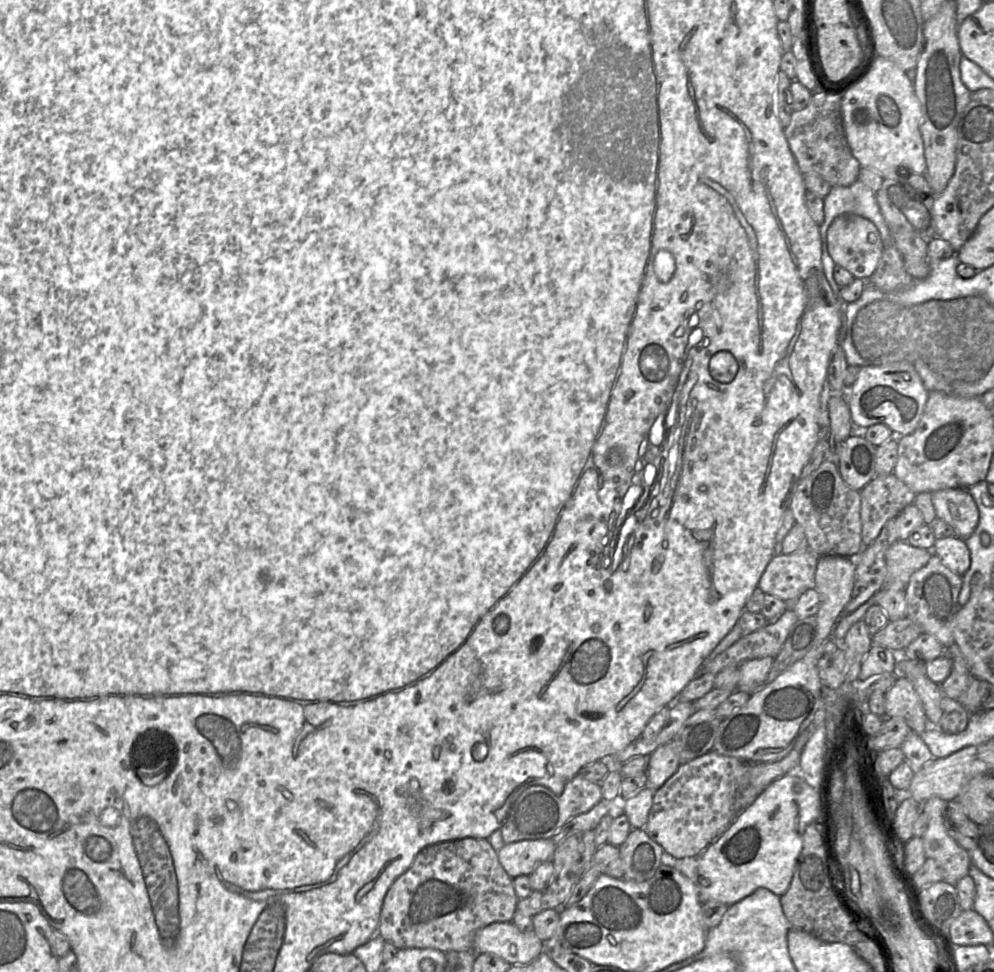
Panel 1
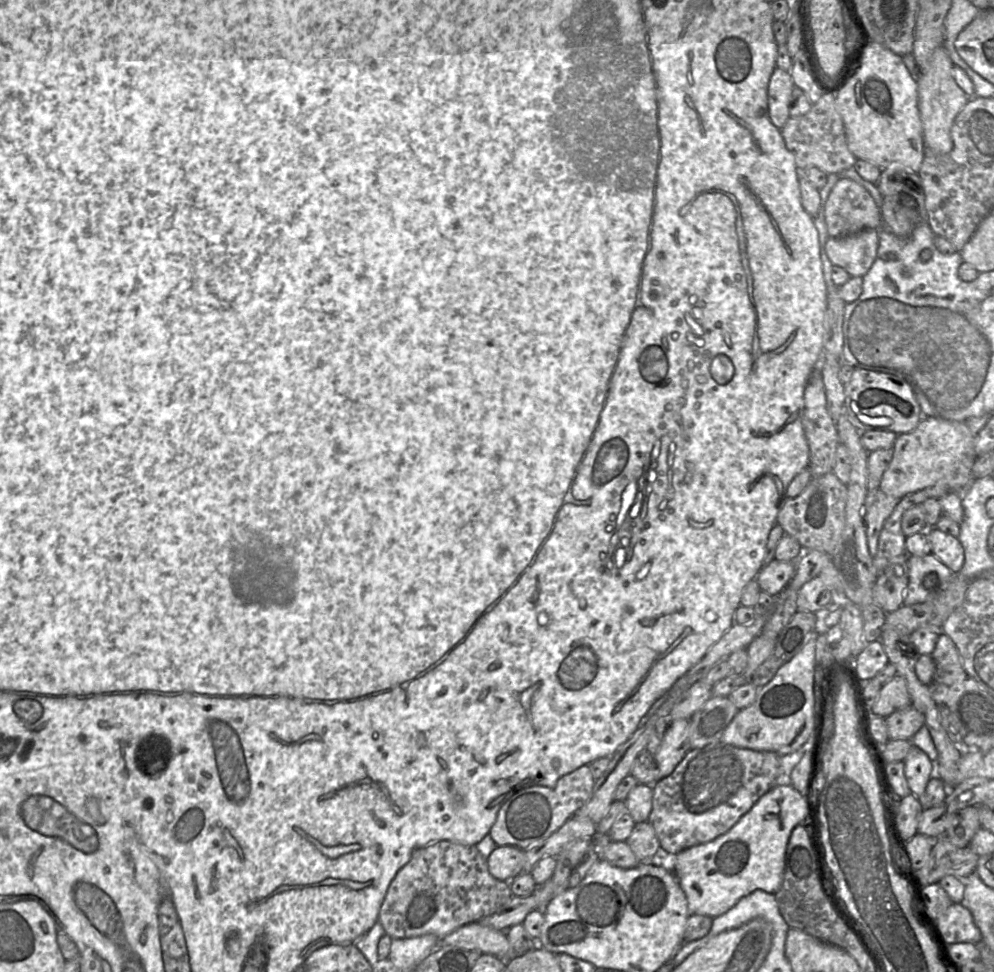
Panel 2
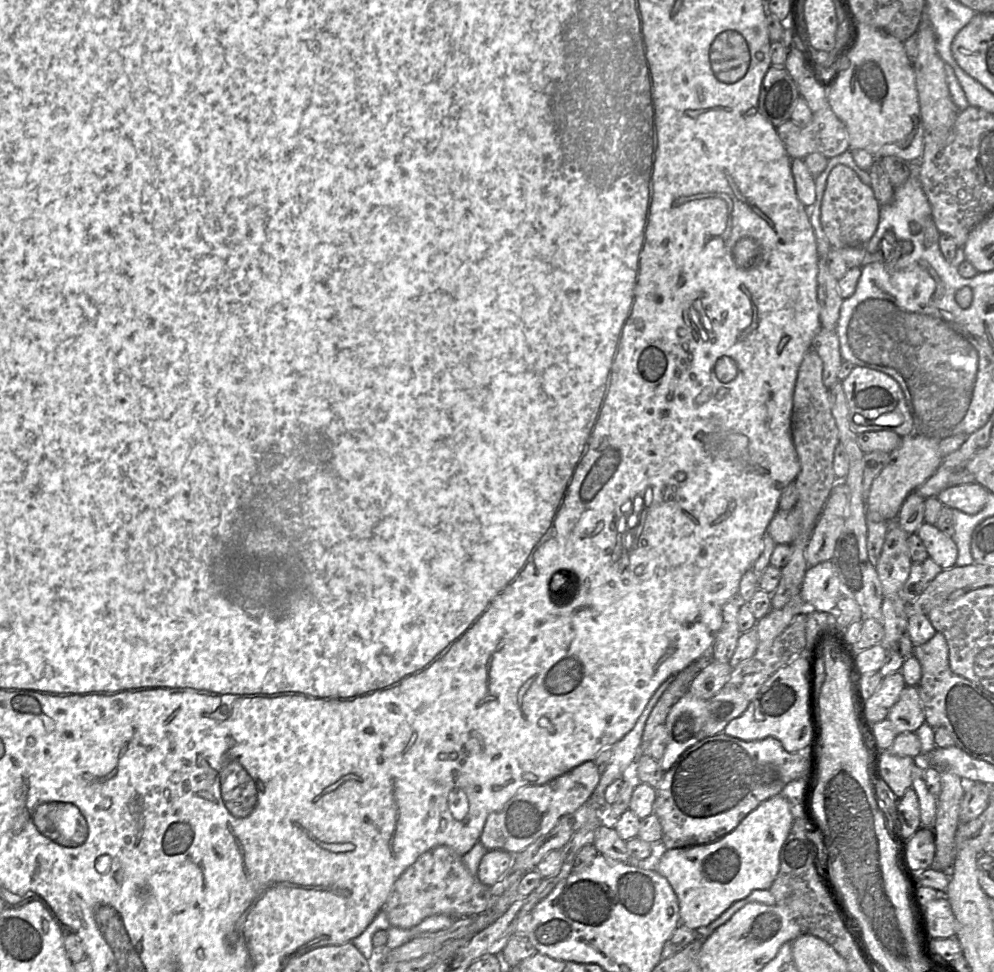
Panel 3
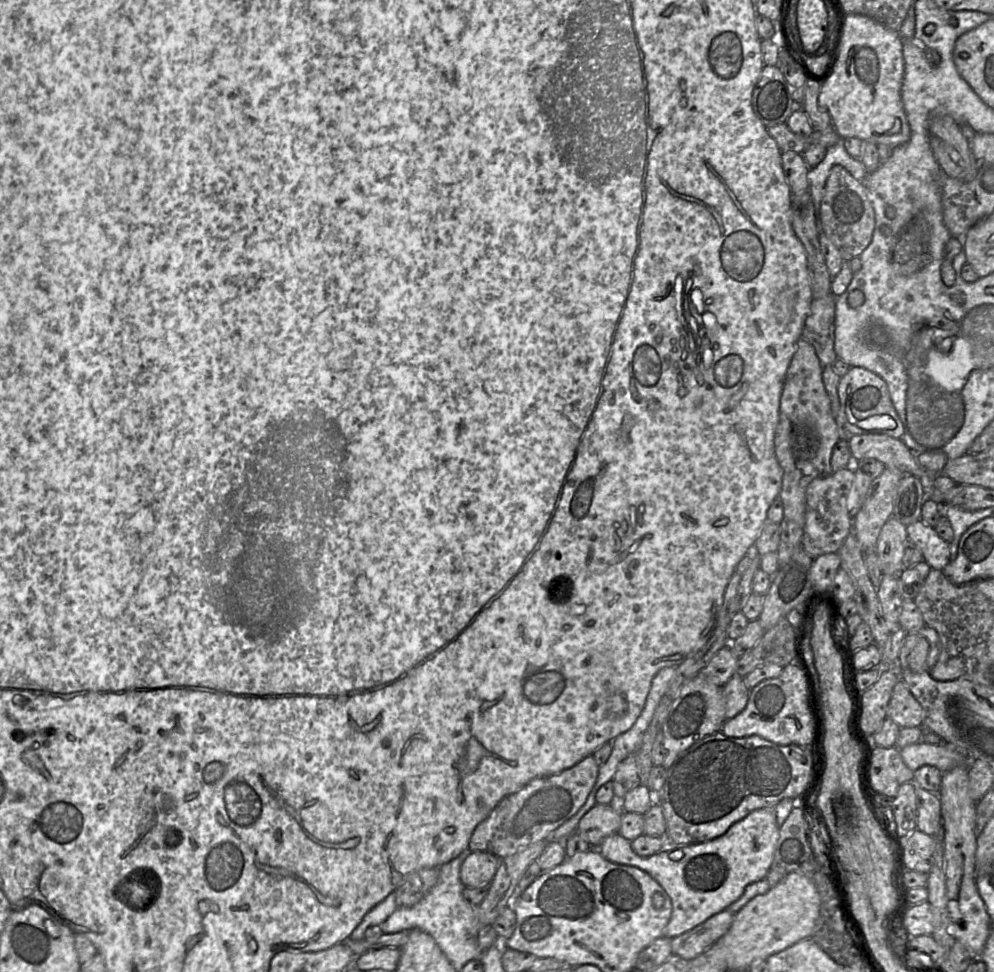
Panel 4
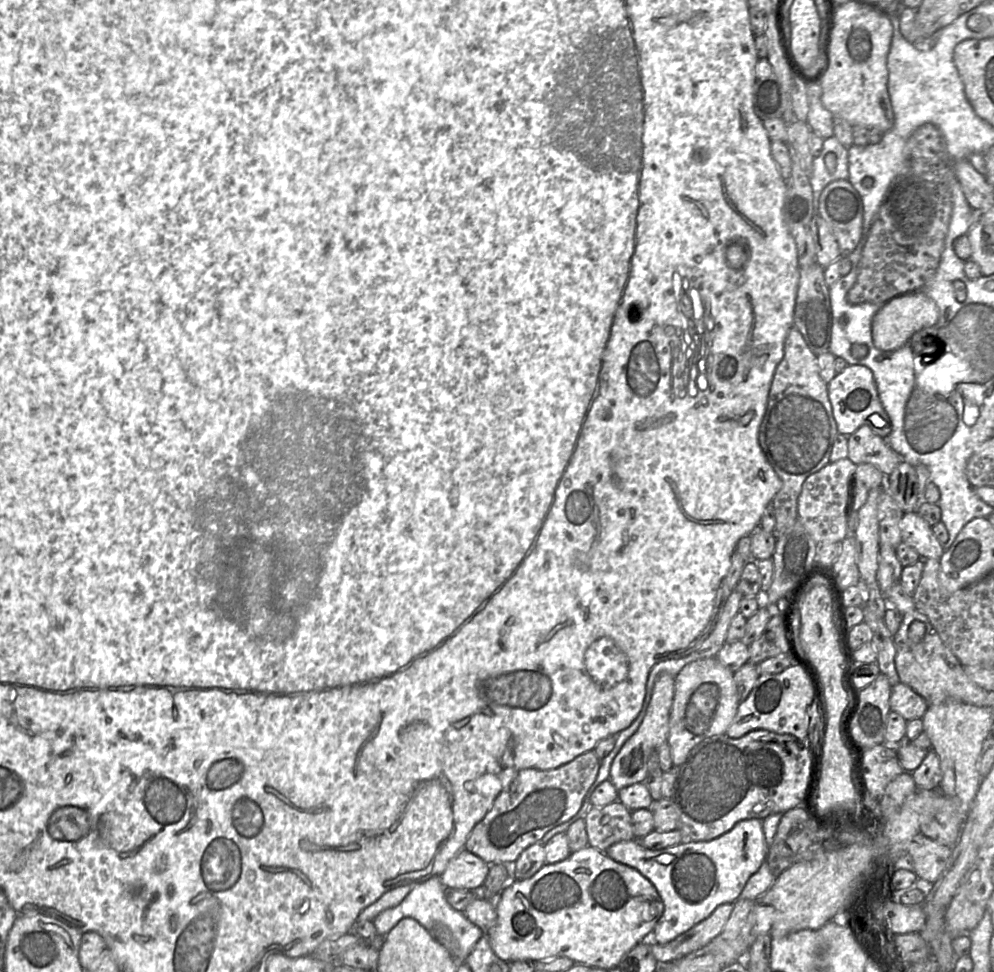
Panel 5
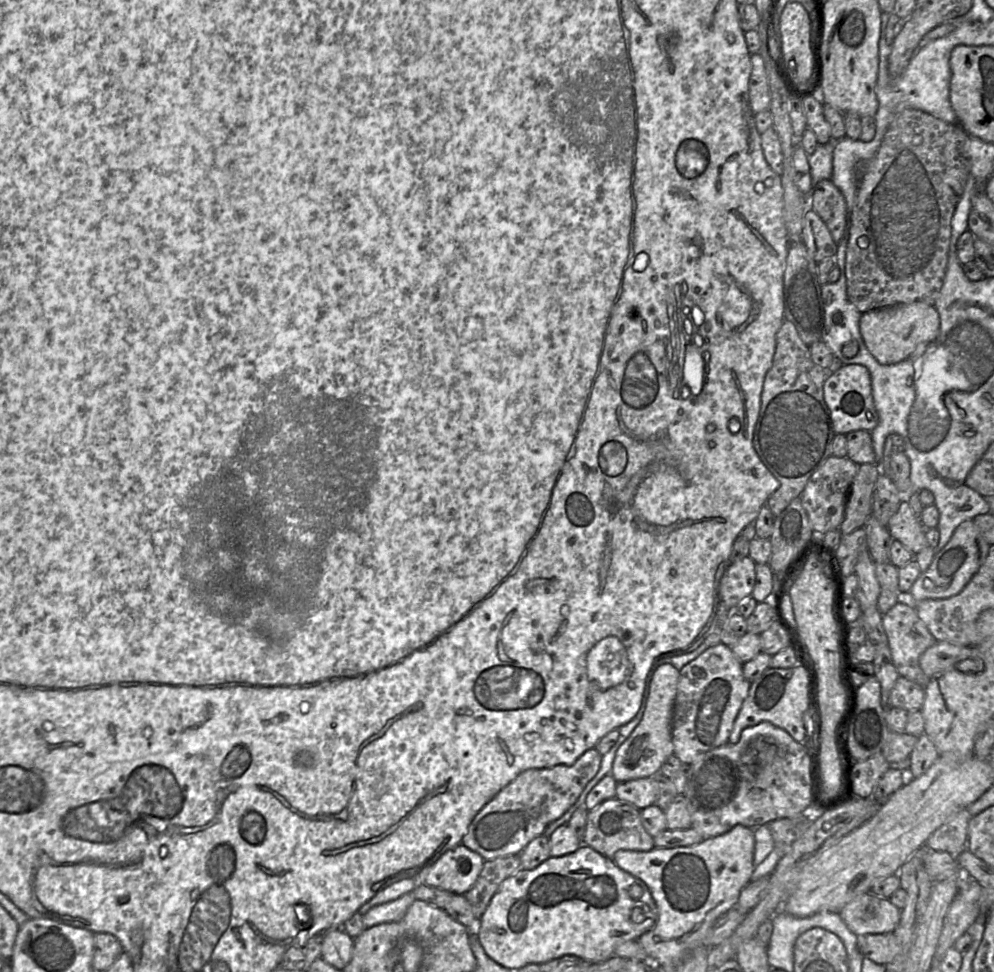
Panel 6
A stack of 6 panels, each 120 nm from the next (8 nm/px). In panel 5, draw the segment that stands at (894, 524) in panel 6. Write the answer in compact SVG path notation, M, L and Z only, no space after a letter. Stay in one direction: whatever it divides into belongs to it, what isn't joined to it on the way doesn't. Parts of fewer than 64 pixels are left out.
M917 511L906 512L900 520L902 542L914 548L921 559L939 560L945 552L932 527Z

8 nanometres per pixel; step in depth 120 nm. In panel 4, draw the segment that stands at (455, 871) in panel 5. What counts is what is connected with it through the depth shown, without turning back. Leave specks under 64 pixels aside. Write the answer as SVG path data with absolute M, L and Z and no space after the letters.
M474 851L468 855L460 869L460 879L466 888L480 888L494 878L501 859L482 851Z

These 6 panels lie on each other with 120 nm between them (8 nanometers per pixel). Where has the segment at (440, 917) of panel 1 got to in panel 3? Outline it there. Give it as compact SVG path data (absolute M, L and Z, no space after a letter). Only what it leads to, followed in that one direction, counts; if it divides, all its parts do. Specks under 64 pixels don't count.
M437 846L422 855L409 866L394 883L390 895L384 905L391 927L402 929L412 928L425 918L446 914L454 918L472 917L492 908L498 897L493 896L490 887L482 884L477 876L470 873L463 862L462 856L447 846Z

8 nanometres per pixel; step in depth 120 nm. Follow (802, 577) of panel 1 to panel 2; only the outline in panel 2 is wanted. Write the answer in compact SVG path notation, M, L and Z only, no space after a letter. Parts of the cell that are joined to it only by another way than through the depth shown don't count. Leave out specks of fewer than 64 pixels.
M773 559L761 569L756 580L763 592L777 596L787 587L795 573L796 562Z

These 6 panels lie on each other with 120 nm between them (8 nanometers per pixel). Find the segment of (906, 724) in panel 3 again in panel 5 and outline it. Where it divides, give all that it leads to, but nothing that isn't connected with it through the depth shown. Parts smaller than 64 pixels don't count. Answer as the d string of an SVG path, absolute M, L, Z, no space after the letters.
M899 682L892 687L890 709L907 721L922 719L928 706L927 701L908 685Z

